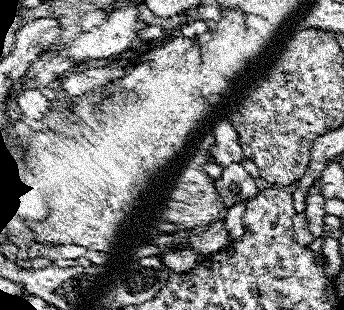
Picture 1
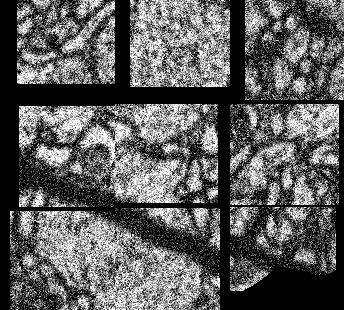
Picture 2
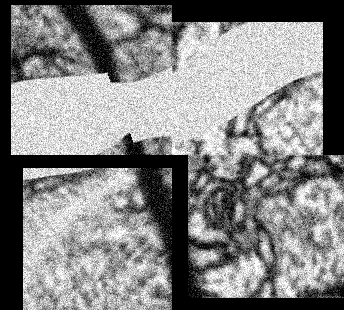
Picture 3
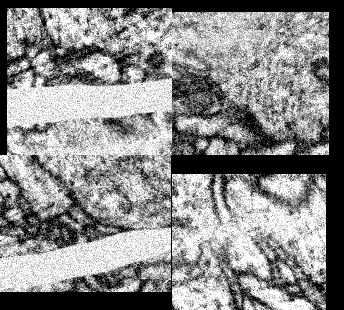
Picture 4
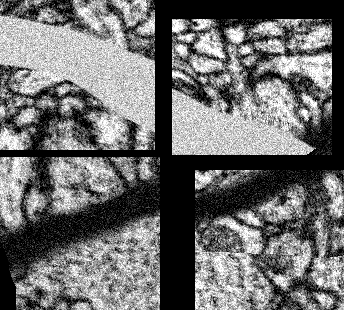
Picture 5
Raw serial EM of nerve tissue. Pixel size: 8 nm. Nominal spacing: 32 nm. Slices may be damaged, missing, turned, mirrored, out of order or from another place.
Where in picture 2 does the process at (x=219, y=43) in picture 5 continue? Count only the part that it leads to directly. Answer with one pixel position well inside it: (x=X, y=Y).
(x=294, y=47)

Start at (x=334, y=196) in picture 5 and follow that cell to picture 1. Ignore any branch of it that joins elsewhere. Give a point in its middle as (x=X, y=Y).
(x=335, y=186)

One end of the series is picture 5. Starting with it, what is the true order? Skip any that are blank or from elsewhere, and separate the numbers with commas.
5, 2, 1, 3, 4

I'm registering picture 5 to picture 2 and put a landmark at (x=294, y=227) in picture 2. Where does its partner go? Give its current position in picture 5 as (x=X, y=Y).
(x=11, y=95)

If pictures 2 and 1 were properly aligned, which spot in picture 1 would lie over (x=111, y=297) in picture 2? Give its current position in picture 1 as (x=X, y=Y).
(x=104, y=236)

